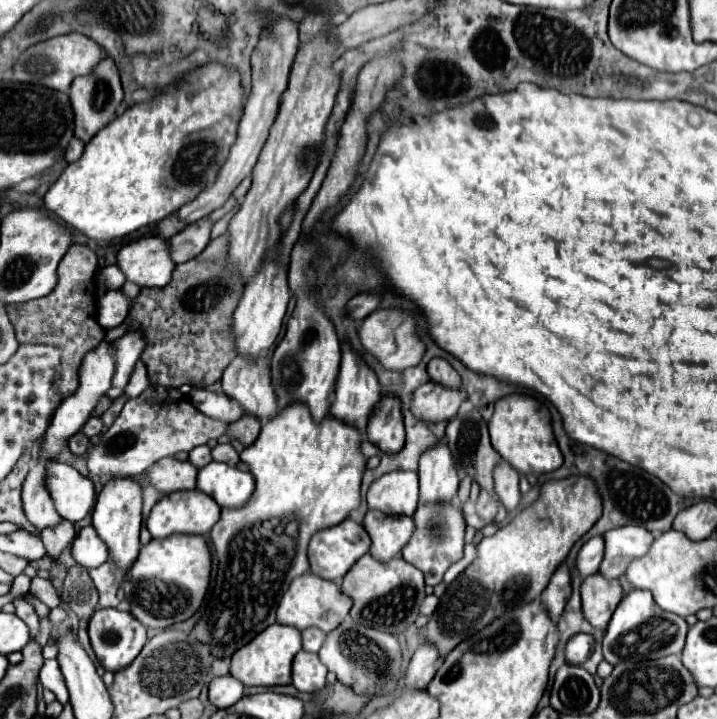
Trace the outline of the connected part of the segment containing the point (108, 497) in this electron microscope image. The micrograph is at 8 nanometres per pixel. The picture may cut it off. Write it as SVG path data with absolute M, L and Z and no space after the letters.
M112 478L104 484L102 492L98 494L98 502L92 514L92 524L100 538L108 544L110 558L114 560L116 568L126 572L128 566L138 556L140 550L140 524L142 524L142 486L136 478Z

